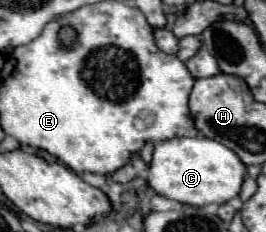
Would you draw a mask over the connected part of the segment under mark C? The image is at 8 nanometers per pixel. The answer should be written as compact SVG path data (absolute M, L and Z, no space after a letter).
M171 138L161 140L155 144L153 160L149 164L147 182L149 186L171 200L191 204L191 206L207 206L207 204L223 204L229 202L239 194L239 188L243 184L245 166L239 162L239 156L227 146L205 138Z

